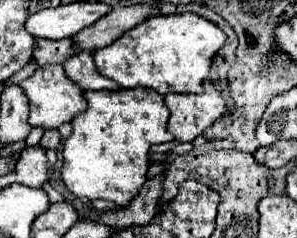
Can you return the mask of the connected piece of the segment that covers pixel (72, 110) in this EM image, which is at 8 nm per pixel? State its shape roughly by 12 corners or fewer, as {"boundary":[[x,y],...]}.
{"boundary":[[62,64],[20,84],[32,126],[58,128],[86,110]]}

